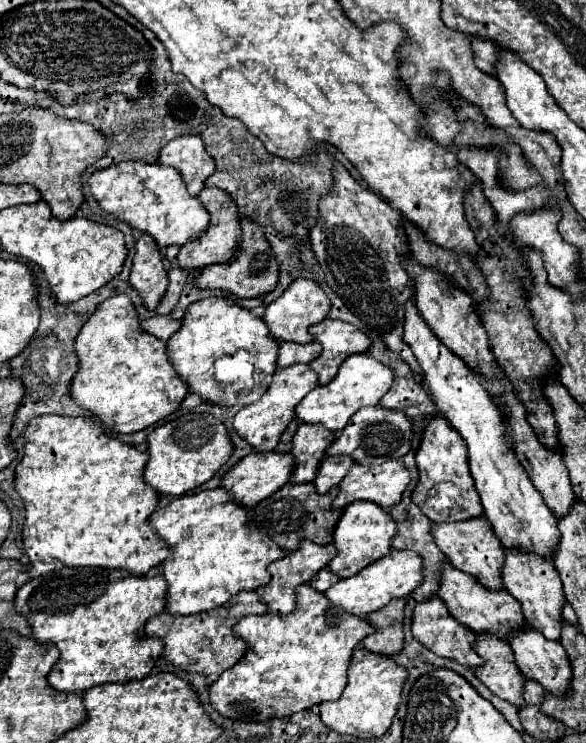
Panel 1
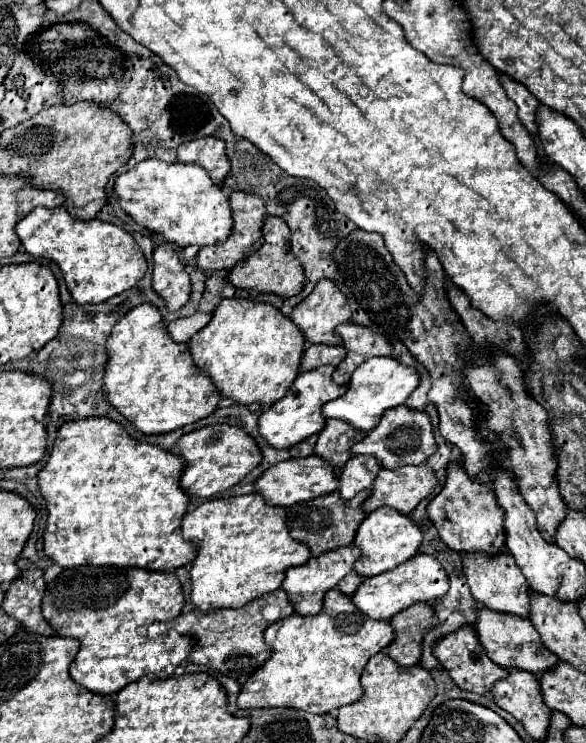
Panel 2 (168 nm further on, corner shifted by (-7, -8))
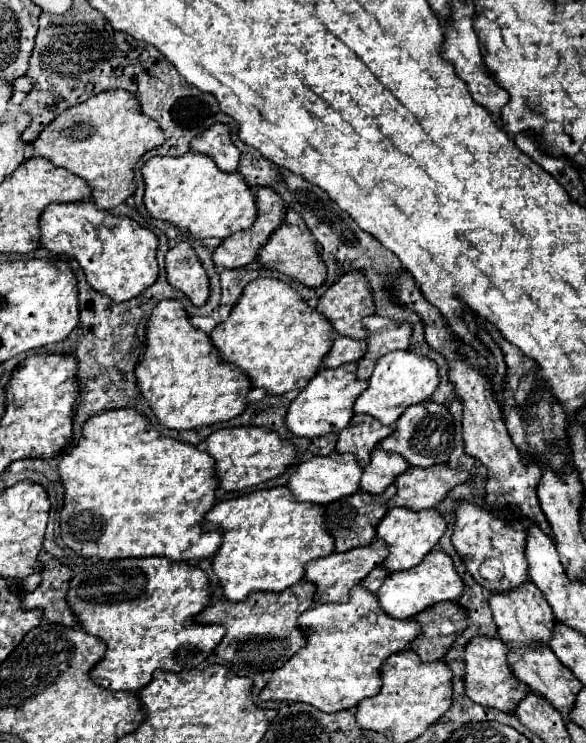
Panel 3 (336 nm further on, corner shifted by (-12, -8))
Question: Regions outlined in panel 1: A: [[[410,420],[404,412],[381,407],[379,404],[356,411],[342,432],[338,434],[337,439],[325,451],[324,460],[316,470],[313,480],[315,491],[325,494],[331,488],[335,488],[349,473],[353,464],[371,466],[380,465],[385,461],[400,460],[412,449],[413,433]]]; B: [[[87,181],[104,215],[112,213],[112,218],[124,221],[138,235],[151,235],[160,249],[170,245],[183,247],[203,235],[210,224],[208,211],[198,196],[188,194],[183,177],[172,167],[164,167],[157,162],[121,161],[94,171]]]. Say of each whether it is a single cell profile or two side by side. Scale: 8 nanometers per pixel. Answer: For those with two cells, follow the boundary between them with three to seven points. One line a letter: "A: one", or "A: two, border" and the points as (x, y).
A: two, border (325, 456), (349, 455), (354, 463)
B: one

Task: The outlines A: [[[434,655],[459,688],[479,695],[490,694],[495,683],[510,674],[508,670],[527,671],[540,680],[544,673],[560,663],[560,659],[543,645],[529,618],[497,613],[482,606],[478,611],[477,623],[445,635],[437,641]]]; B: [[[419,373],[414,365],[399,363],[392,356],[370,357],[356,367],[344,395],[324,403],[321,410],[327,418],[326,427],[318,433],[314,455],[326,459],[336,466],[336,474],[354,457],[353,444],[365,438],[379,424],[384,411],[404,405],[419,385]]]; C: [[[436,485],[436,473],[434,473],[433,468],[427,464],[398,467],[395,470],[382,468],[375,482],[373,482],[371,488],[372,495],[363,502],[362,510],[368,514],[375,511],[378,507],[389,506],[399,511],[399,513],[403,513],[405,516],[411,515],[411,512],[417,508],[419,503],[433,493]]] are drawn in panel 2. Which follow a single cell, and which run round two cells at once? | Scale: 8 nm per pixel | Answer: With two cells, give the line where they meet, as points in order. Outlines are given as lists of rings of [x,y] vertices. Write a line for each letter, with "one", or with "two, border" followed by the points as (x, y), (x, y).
A: two, border (474, 626), (476, 636), (486, 654), (507, 670)
B: two, border (328, 420), (330, 418), (342, 419), (356, 429), (367, 432)
C: one

